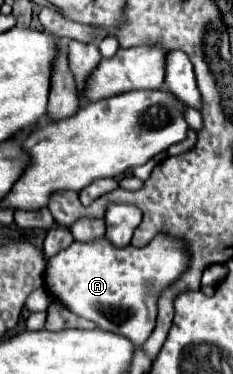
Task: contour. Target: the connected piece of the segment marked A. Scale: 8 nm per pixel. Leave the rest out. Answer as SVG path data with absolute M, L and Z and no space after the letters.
M155 236L143 248L135 246L115 248L107 238L99 238L97 242L85 242L85 244L73 242L69 248L53 256L45 268L45 284L55 300L59 298L75 314L93 320L101 330L121 334L129 338L133 344L143 344L155 328L155 316L157 316L155 300L159 290L169 286L173 280L177 280L185 268L187 268L185 244L177 238Z

